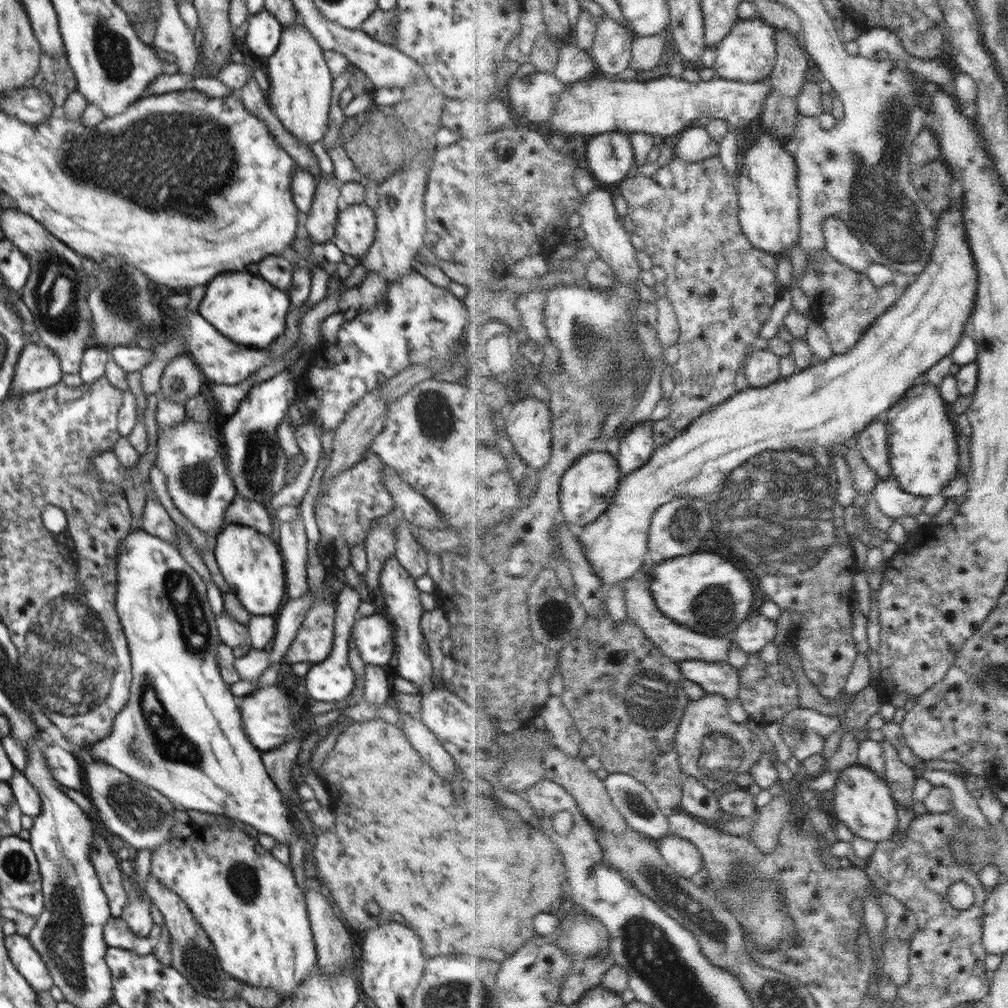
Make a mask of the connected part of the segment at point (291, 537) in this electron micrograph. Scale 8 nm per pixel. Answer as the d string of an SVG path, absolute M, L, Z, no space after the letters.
M302 518L280 523L279 550L284 561L288 600L296 600L308 591L306 564L308 564L308 536Z

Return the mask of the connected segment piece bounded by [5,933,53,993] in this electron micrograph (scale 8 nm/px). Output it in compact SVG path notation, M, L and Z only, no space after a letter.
M17 933L6 936L5 948L16 970L37 993L52 988L53 980L48 967L27 936L19 936Z

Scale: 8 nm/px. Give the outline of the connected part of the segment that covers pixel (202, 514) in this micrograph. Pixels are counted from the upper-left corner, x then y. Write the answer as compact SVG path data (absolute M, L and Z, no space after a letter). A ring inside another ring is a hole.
M185 417L170 430L158 430L154 464L164 473L167 493L174 506L213 541L225 528L226 509L237 495L226 469L225 448L219 427L208 428L206 424Z

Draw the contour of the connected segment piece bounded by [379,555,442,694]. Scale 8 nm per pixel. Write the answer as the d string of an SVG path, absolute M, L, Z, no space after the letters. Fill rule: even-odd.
M392 555L384 563L380 573L380 588L384 591L386 597L385 614L388 614L395 624L395 657L394 664L398 669L398 675L406 680L410 680L418 686L420 694L432 691L442 685L432 686L432 661L431 656L421 631L420 621L423 615L423 608L419 597L420 591L415 579L400 565L395 555Z

